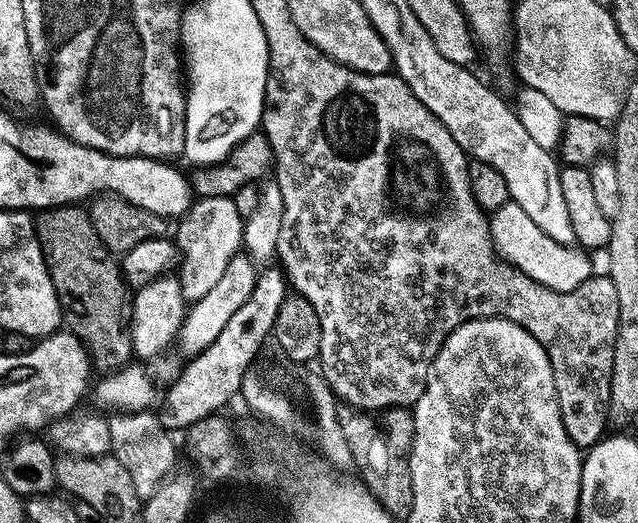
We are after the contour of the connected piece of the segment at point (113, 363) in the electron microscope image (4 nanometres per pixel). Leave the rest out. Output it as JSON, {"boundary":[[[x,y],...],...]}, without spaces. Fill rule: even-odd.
{"boundary":[[[60,206],[42,209],[34,217],[35,237],[41,246],[43,261],[49,270],[49,278],[53,282],[53,290],[57,290],[66,331],[75,335],[85,346],[96,373],[110,374],[132,363],[131,319],[135,302],[132,289],[128,288],[123,278],[120,261],[101,242],[97,230],[91,226],[90,215],[79,208],[82,207]]]}

